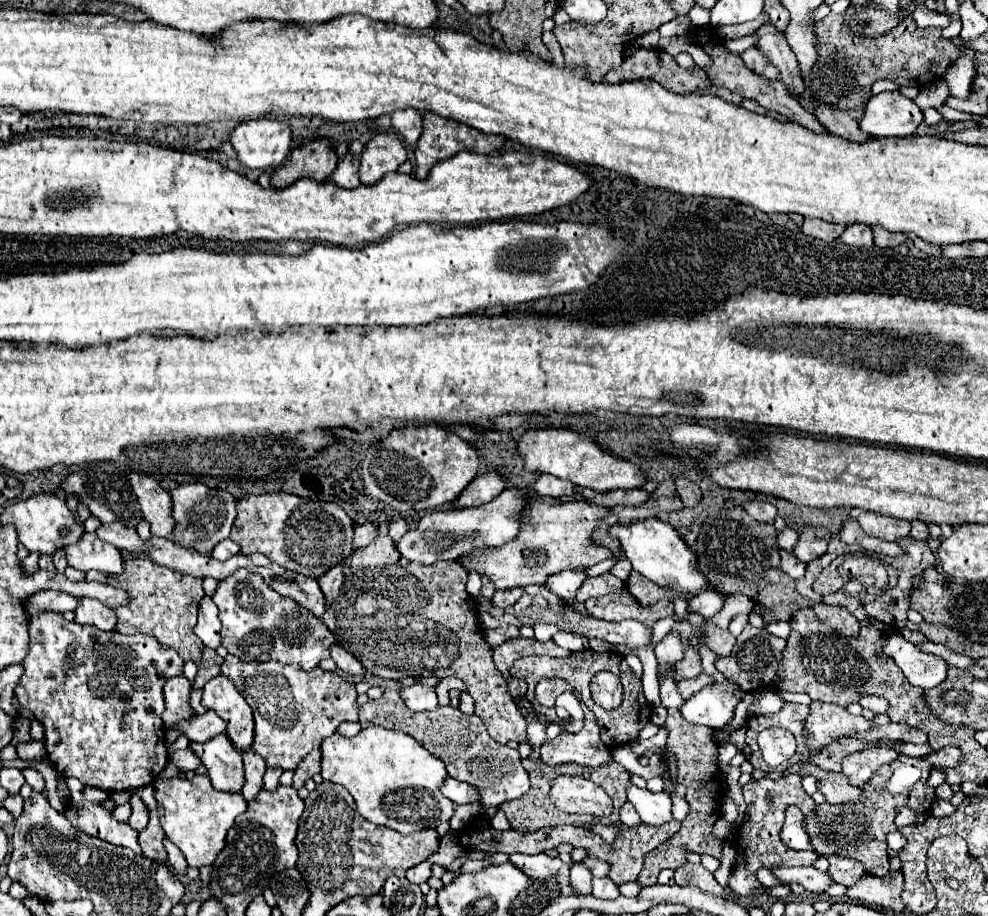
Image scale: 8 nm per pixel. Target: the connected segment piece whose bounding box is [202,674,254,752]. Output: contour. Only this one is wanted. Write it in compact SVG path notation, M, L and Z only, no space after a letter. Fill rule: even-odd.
M216 676L212 678L212 682L208 682L204 686L204 696L202 696L202 704L208 710L216 710L216 714L226 722L226 736L230 738L232 746L238 752L248 752L252 748L254 742L254 718L252 718L252 708L248 706L248 702L244 700L244 696L232 686L232 682L226 676Z

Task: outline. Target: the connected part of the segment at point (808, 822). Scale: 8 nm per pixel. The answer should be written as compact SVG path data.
M946 746L944 750L928 756L928 758L910 758L898 754L896 760L884 764L870 778L868 786L862 788L862 796L856 802L846 804L818 804L810 816L804 818L804 828L810 836L814 850L820 856L838 854L846 858L860 860L864 864L866 874L884 876L890 870L888 852L886 852L886 834L894 832L896 808L906 806L916 810L916 820L920 822L922 814L930 810L934 800L934 788L928 786L928 774L934 766L952 768L962 762L962 754L956 746Z

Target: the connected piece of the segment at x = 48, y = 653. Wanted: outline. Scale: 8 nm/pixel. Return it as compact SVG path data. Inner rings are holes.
M38 614L30 620L30 652L22 662L24 674L14 690L22 708L32 710L34 718L46 726L46 752L60 776L74 776L82 784L118 792L148 786L168 764L164 742L162 686L168 678L182 674L184 660L176 650L162 646L156 638L134 634L126 636L116 630L102 632L94 626L68 622L60 614Z

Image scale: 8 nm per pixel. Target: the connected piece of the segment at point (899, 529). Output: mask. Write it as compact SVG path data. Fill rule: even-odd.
M864 512L858 516L858 522L862 526L862 530L874 538L882 538L882 540L890 540L896 542L898 538L904 538L910 534L910 524L906 520L898 520L898 518L888 518L882 514L872 514L872 512Z

